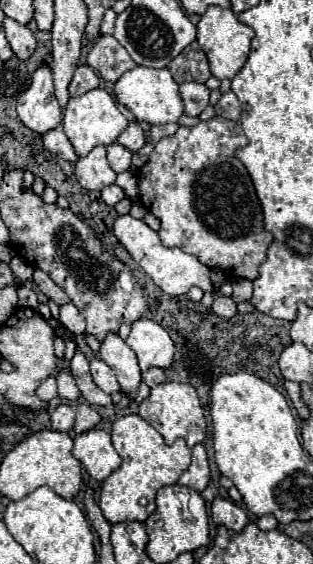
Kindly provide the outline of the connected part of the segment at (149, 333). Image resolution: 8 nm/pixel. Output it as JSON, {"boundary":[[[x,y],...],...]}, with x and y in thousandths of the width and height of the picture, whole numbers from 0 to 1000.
{"boundary":[[[486,566],[428,569],[403,608],[435,626],[454,658],[479,651],[530,654],[556,640],[556,608],[537,587]]]}

